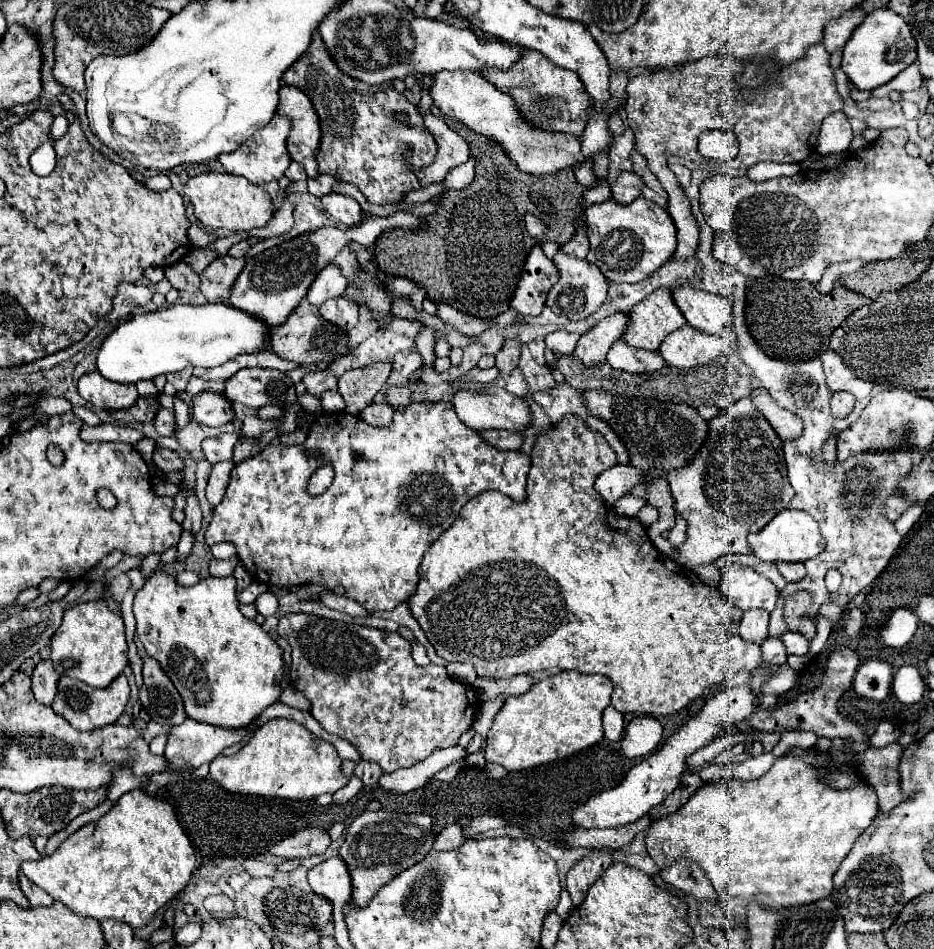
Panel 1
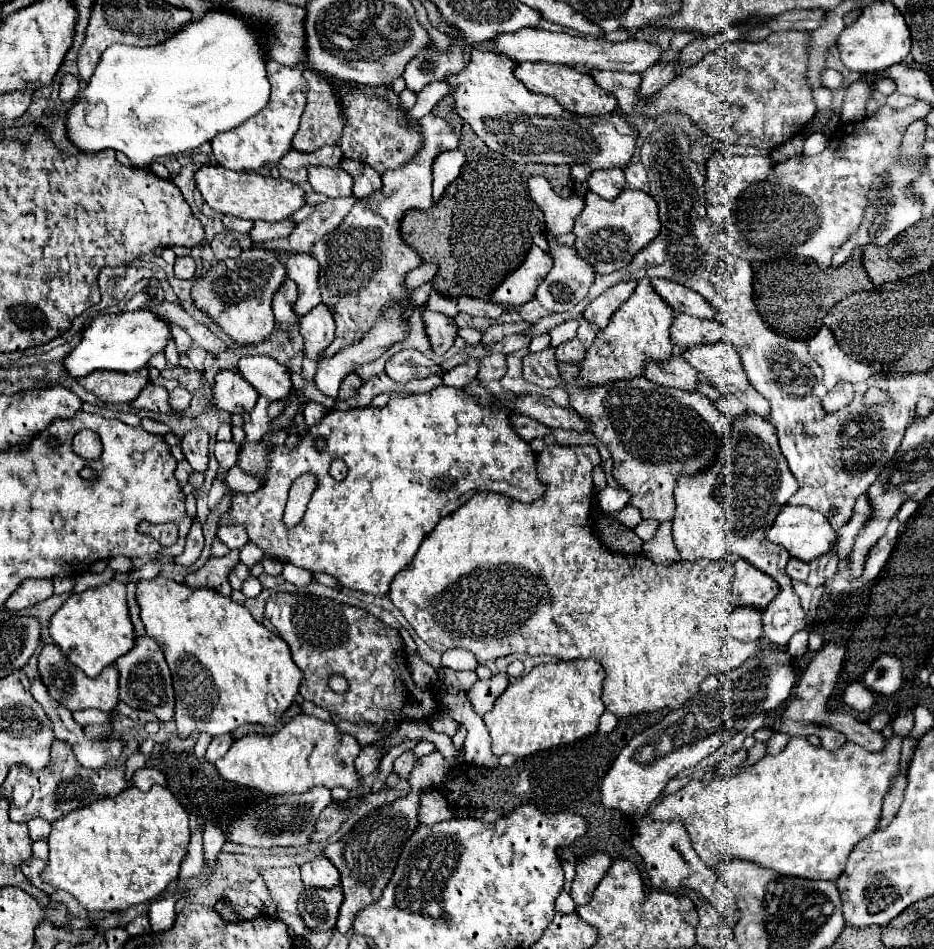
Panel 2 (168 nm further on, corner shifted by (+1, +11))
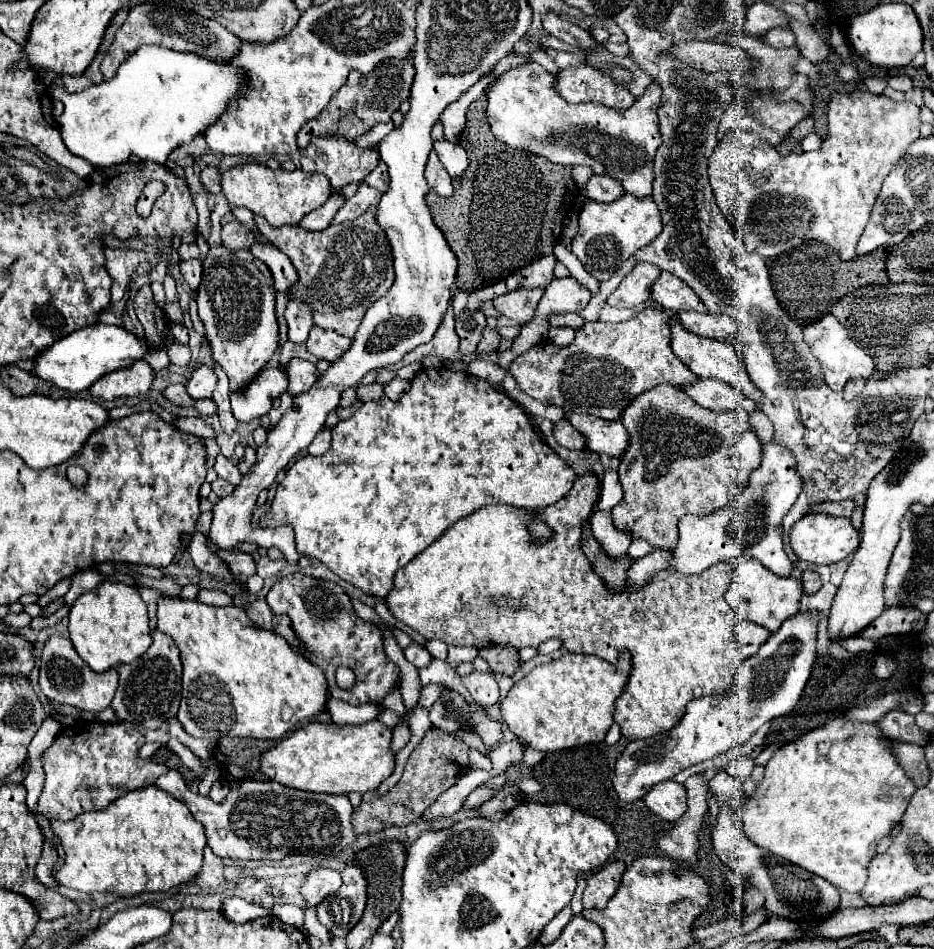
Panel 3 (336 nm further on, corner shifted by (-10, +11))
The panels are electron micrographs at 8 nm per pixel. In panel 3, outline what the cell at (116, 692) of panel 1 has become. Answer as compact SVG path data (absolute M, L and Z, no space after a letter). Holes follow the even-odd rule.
M50 636L50 640L44 644L44 652L40 658L40 688L54 702L70 704L70 706L98 714L104 708L108 708L114 700L114 694L118 688L118 670L110 668L102 674L96 674L78 656L78 652L74 650L74 646L68 638Z

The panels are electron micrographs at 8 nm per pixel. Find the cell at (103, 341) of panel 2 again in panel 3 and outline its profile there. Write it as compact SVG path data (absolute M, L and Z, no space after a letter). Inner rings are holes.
M92 324L82 330L76 330L76 334L68 334L66 338L54 342L54 346L46 348L46 352L40 352L36 356L36 368L32 372L38 374L40 378L54 382L64 390L80 392L88 390L104 374L130 368L136 360L142 360L148 352L150 352L148 342L136 336L134 332L126 330L124 326Z

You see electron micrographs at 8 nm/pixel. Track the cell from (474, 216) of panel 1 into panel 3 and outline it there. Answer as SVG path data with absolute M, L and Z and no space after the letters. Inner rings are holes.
M482 96L470 104L466 128L458 136L458 144L468 152L470 166L458 180L452 180L454 194L450 198L438 198L434 192L426 194L434 224L458 258L456 286L462 290L492 286L538 258L552 254L552 246L562 236L564 218L578 194L570 176L572 168L498 142L492 138L484 116L486 98Z

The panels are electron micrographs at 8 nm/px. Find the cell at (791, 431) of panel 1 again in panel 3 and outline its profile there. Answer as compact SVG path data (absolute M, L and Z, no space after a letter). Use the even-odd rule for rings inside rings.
M672 322L672 350L674 354L700 378L718 378L730 386L734 386L736 390L740 390L742 394L746 394L746 398L754 400L756 404L762 402L762 392L752 384L748 372L744 370L742 358L738 356L736 348L728 342L718 342L718 340L710 340L710 338L702 338L702 336L694 336L688 330L684 330L680 326L680 322Z

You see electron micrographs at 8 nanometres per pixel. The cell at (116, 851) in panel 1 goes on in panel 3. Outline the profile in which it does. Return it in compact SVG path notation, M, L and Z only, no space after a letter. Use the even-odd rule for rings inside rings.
M156 786L138 788L118 800L114 800L106 810L80 814L78 820L70 822L52 822L54 832L60 836L66 862L56 872L56 880L62 886L94 894L110 892L116 896L134 896L140 892L162 892L182 882L194 878L202 868L202 850L206 846L204 826L194 820L188 806L174 796L166 794Z

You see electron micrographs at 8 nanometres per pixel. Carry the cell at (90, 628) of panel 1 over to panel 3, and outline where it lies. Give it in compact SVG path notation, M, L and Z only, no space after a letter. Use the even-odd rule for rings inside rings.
M104 582L98 588L98 592L84 592L70 610L70 640L76 648L76 652L82 656L82 660L94 670L94 672L106 672L122 662L134 662L140 658L152 644L150 628L148 628L148 610L144 600L140 598L136 586L124 584L124 582Z

